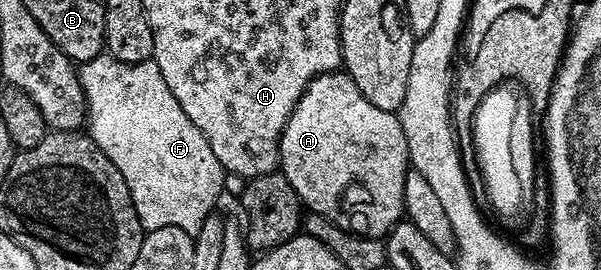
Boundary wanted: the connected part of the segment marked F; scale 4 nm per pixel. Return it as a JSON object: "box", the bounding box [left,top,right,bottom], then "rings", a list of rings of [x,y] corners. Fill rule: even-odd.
{"box":[78,54,226,238],"rings":[[[101,54],[83,61],[78,71],[86,105],[87,135],[100,147],[102,154],[118,166],[122,178],[126,178],[134,210],[138,210],[145,233],[162,226],[178,226],[178,230],[186,230],[186,234],[194,238],[198,230],[202,230],[202,222],[217,211],[216,203],[224,192],[226,173],[218,158],[214,158],[214,150],[210,150],[210,142],[202,130],[186,118],[186,110],[178,106],[178,98],[170,94],[170,86],[166,86],[162,70],[158,70],[153,59],[127,64],[118,62],[118,58],[113,56]]]}

